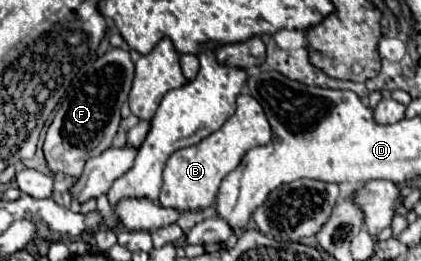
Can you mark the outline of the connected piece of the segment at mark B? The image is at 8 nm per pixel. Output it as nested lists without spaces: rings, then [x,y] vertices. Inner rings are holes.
[[[247,91],[241,93],[237,97],[237,111],[225,121],[225,125],[219,131],[211,133],[207,139],[203,139],[197,145],[175,151],[169,157],[167,167],[163,171],[163,187],[161,187],[161,197],[159,197],[161,205],[173,207],[179,211],[205,209],[213,205],[223,177],[239,165],[241,157],[249,149],[257,145],[267,145],[269,141],[271,141],[271,127],[269,127],[263,107]]]

